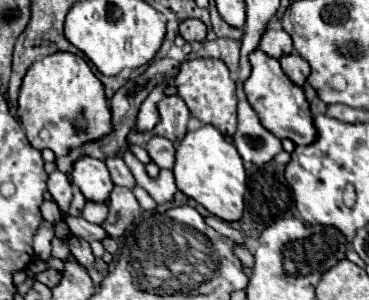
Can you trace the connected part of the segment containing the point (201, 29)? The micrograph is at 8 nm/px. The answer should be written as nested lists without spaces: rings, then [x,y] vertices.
[[[189,18],[189,20],[183,20],[183,22],[179,24],[179,34],[181,34],[187,42],[205,40],[205,32],[207,32],[207,28],[205,28],[205,24],[203,24],[201,20]]]

